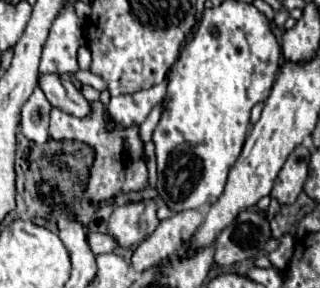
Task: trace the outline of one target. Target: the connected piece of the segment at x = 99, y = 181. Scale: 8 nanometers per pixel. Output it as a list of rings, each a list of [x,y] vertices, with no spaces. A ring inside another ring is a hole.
[[[100,101],[92,103],[92,113],[90,117],[84,117],[84,119],[70,117],[68,113],[62,113],[60,109],[52,109],[52,117],[50,117],[52,139],[80,139],[88,143],[90,147],[94,147],[96,151],[96,161],[90,169],[90,181],[86,189],[88,201],[106,201],[118,195],[120,191],[136,191],[148,185],[146,163],[144,163],[144,143],[138,137],[138,127],[122,129],[120,125],[116,125],[112,133],[108,133],[104,127],[106,127],[106,121],[102,117]]]

